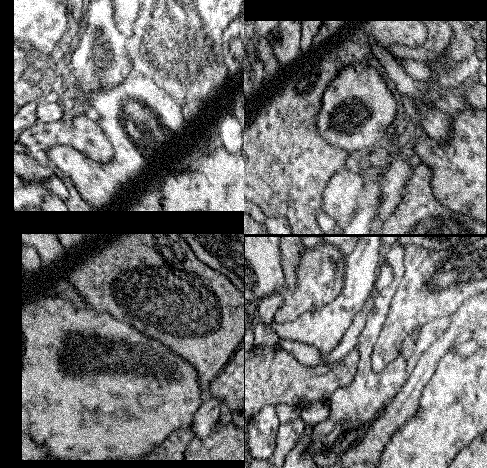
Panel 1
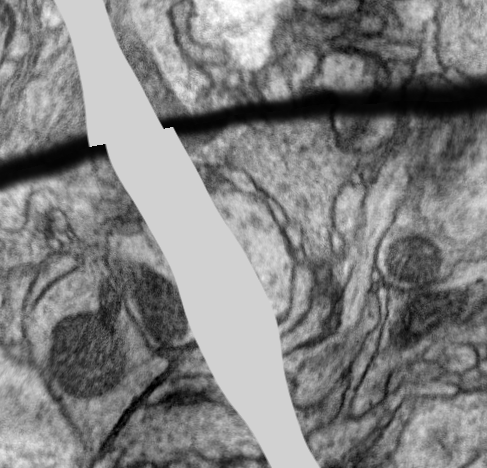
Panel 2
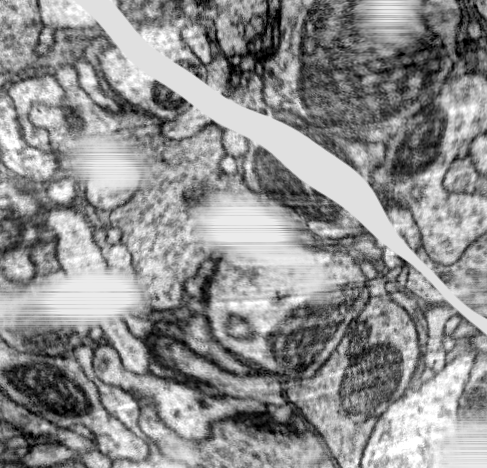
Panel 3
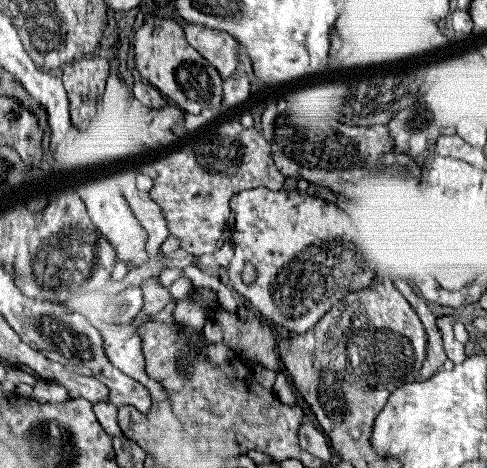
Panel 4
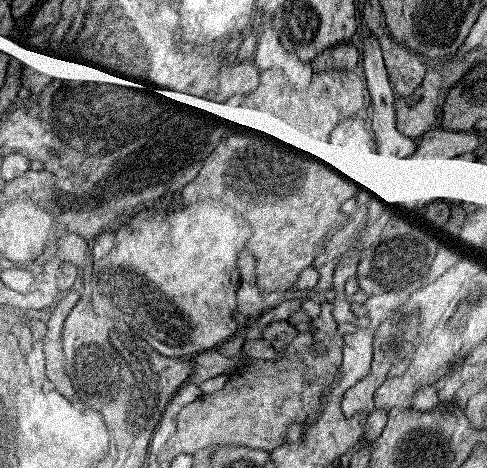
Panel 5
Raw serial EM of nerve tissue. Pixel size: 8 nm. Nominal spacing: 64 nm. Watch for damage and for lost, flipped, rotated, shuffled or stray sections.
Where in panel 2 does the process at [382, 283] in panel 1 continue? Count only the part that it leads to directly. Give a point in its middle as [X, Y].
[310, 388]

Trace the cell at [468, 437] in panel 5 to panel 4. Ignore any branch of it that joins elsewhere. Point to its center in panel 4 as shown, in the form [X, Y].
[61, 446]

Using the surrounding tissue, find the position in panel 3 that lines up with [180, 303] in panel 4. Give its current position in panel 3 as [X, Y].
[157, 359]

